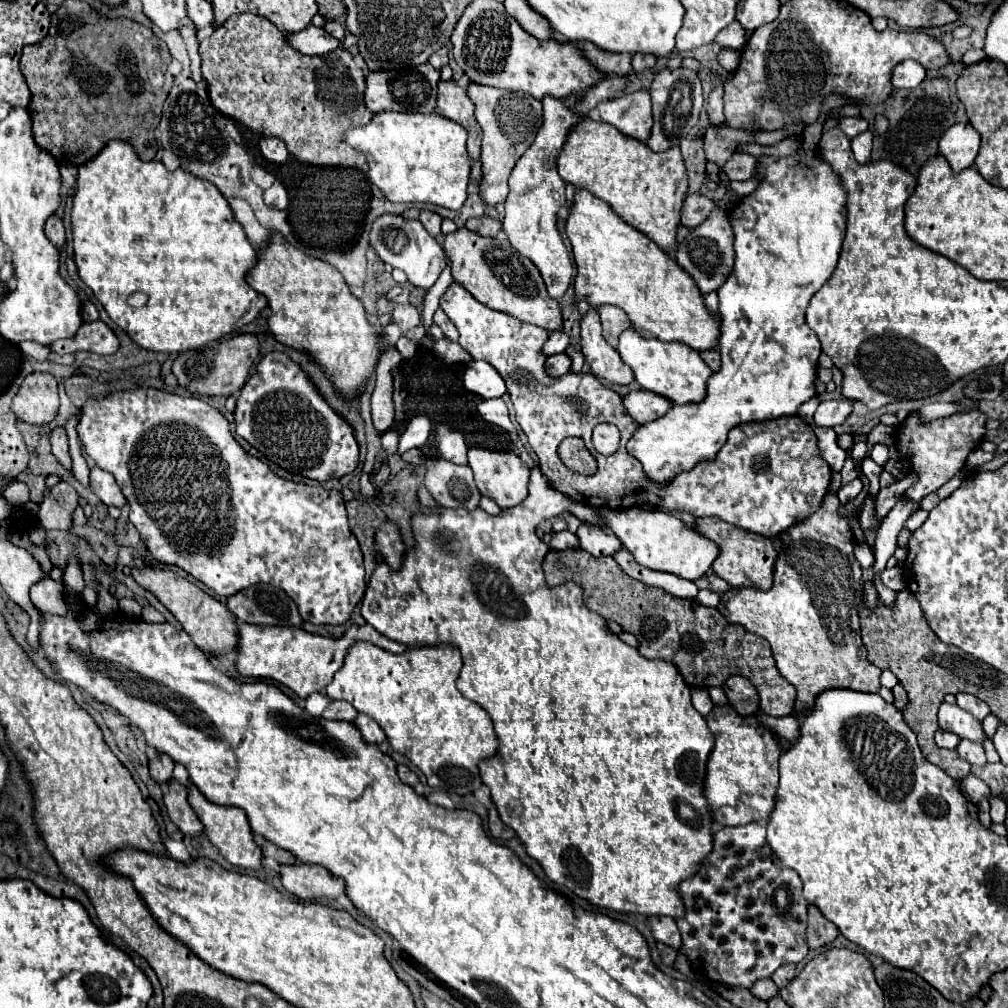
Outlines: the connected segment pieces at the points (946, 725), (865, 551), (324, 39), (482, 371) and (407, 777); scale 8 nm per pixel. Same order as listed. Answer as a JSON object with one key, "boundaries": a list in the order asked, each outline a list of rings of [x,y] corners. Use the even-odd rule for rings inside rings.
{"boundaries":[[[[942,703],[938,711],[938,721],[942,729],[956,733],[960,739],[968,739],[974,743],[984,743],[988,739],[980,721],[962,711],[958,705]]],[[[856,543],[856,559],[862,565],[862,569],[874,571],[874,553],[868,547],[860,547],[862,543]]],[[[314,25],[300,31],[300,35],[288,35],[288,43],[292,43],[292,47],[296,47],[304,55],[318,55],[318,57],[328,55],[342,47],[342,43],[334,39],[328,31],[318,29]]],[[[470,361],[470,363],[467,363],[462,381],[464,381],[464,387],[470,393],[476,393],[484,399],[502,397],[506,393],[506,385],[504,385],[502,377],[486,361]]],[[[398,765],[397,774],[400,778],[400,781],[404,784],[408,784],[410,786],[415,786],[417,784],[418,778],[414,772],[412,772],[405,765]]]]}

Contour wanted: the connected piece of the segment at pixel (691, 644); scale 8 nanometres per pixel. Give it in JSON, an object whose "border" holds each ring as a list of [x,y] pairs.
{"border":[[[566,549],[566,551],[548,551],[544,557],[544,573],[546,573],[546,583],[548,585],[560,585],[564,581],[574,581],[584,589],[584,603],[588,609],[600,613],[608,621],[616,621],[622,625],[624,631],[636,635],[640,641],[638,651],[648,657],[648,659],[662,659],[678,667],[680,675],[690,687],[720,687],[730,675],[742,675],[752,681],[752,685],[758,691],[760,697],[760,711],[772,717],[788,717],[794,715],[794,703],[796,703],[796,691],[794,687],[782,679],[782,675],[776,669],[770,645],[766,639],[746,631],[742,625],[732,625],[728,623],[718,609],[714,607],[704,607],[696,603],[696,599],[678,599],[670,593],[666,593],[660,587],[650,587],[644,585],[636,579],[630,579],[622,569],[616,565],[612,557],[594,557],[588,551],[582,549]]]}

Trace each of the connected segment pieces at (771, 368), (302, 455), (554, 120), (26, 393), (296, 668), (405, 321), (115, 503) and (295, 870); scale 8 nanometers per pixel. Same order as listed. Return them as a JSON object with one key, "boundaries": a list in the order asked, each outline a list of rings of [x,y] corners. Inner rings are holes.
{"boundaries":[[[[798,151],[784,159],[762,157],[760,187],[744,197],[728,217],[736,235],[736,261],[730,277],[718,289],[718,313],[722,317],[718,341],[722,355],[720,371],[712,373],[708,379],[706,397],[702,401],[674,405],[664,417],[642,425],[638,435],[628,441],[628,453],[642,463],[646,475],[656,483],[668,483],[680,471],[694,469],[700,461],[712,461],[726,443],[732,427],[798,415],[800,405],[816,395],[814,379],[820,341],[806,325],[806,307],[836,269],[846,231],[846,191],[828,163],[822,163],[818,151]]],[[[272,351],[260,359],[240,391],[234,423],[236,433],[264,457],[308,479],[340,479],[358,465],[360,449],[352,425],[328,405],[310,375],[282,351]]],[[[574,95],[570,99],[554,99],[544,97],[542,109],[544,109],[544,121],[538,129],[538,135],[534,143],[528,147],[528,151],[518,159],[512,175],[510,175],[510,193],[504,201],[504,231],[508,235],[508,241],[512,247],[532,259],[532,263],[540,269],[540,275],[546,283],[546,289],[552,299],[562,299],[566,293],[570,281],[572,281],[572,261],[568,257],[568,251],[562,243],[562,237],[556,229],[556,213],[566,203],[566,183],[558,175],[556,161],[562,153],[562,147],[566,143],[568,133],[572,127],[576,127],[584,117],[570,109],[568,103],[580,103],[582,95]]],[[[56,381],[44,385],[22,385],[12,401],[12,411],[24,423],[44,425],[58,413],[58,385]]],[[[240,623],[238,635],[240,635],[240,643],[238,643],[236,667],[238,667],[240,675],[280,681],[302,699],[306,699],[314,691],[326,689],[326,685],[330,683],[334,673],[342,667],[344,655],[358,641],[370,641],[390,653],[402,653],[406,649],[404,645],[390,641],[388,637],[378,633],[368,623],[362,627],[352,625],[338,639],[312,635],[300,627],[260,627],[260,625],[248,625],[248,623]]],[[[394,303],[390,315],[392,323],[396,323],[402,331],[408,331],[420,323],[420,313],[412,303]]],[[[94,467],[94,469],[90,471],[90,487],[92,487],[92,491],[96,493],[96,497],[98,497],[104,505],[108,505],[108,507],[118,507],[118,509],[126,505],[126,499],[124,499],[124,495],[122,495],[122,489],[120,489],[120,485],[116,483],[116,479],[114,479],[110,473],[106,473],[106,471],[98,469],[98,467]]],[[[284,865],[282,885],[304,903],[314,903],[326,899],[338,899],[346,895],[346,883],[340,877],[334,877],[328,869],[320,865]]]]}

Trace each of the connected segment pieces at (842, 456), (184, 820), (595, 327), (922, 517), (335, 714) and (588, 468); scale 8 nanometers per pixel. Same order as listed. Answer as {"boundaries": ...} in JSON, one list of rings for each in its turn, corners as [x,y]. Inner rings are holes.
{"boundaries":[[[[812,425],[812,427],[814,427],[814,433],[818,437],[818,443],[816,443],[818,455],[830,465],[832,471],[840,471],[848,453],[838,445],[834,429],[822,429],[822,427],[816,427],[816,425]]],[[[176,779],[168,781],[166,791],[164,791],[164,803],[168,807],[168,815],[170,815],[172,823],[176,823],[184,835],[198,837],[204,833],[204,825],[200,823],[200,819],[196,817],[194,809],[188,803],[188,787],[186,785],[180,785]]],[[[590,309],[580,321],[580,345],[584,359],[590,365],[590,371],[598,379],[606,379],[610,383],[620,385],[628,385],[634,381],[632,369],[620,359],[618,351],[602,337],[596,309]]],[[[918,509],[918,511],[914,511],[914,513],[908,517],[908,521],[906,521],[906,529],[910,529],[910,531],[918,529],[926,519],[928,519],[928,511]]],[[[332,701],[332,705],[322,713],[322,717],[330,715],[330,719],[342,719],[342,721],[352,721],[358,717],[358,711],[346,703],[346,701]]],[[[568,437],[564,439],[564,443],[560,443],[558,447],[558,455],[562,459],[562,463],[580,475],[594,475],[598,471],[596,459],[588,453],[584,441],[580,441],[580,437]]]]}

